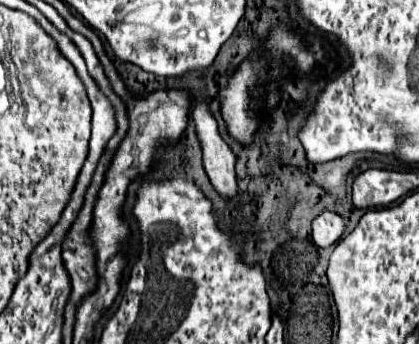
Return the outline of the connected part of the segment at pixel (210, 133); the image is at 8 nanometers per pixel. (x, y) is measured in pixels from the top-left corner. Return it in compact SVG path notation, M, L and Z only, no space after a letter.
M198 103L192 111L192 119L194 119L196 133L202 143L202 151L204 151L204 169L206 169L214 189L226 201L238 199L240 191L238 191L236 171L234 171L236 159L234 159L230 147L222 141L222 137L218 133L218 125L208 111L208 105Z

